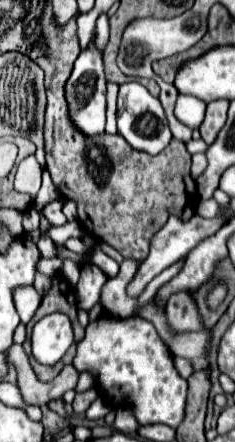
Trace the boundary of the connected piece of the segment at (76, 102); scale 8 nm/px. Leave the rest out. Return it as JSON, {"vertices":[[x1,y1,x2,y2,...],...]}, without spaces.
{"vertices":[[95,36,85,50,81,50,75,60,75,68,71,78,67,80,67,102,71,120,85,136,95,136,105,130,105,68,103,68,103,52,95,46]]}

